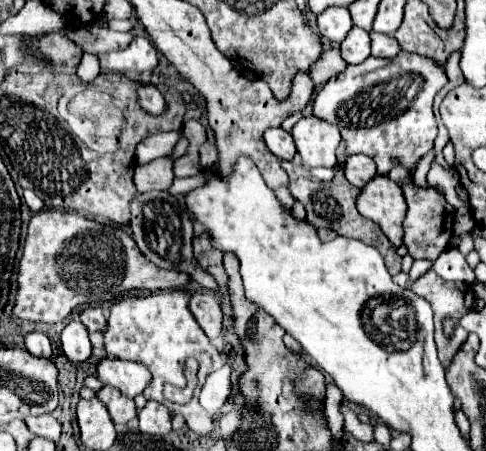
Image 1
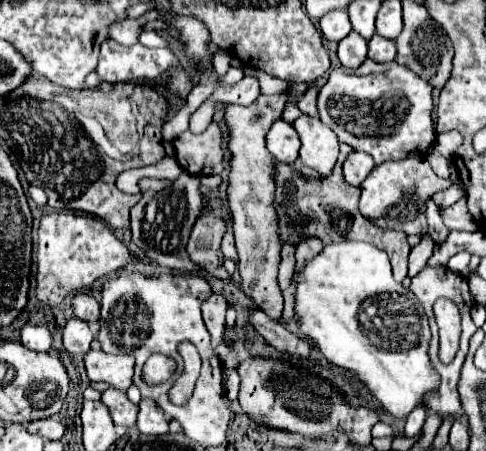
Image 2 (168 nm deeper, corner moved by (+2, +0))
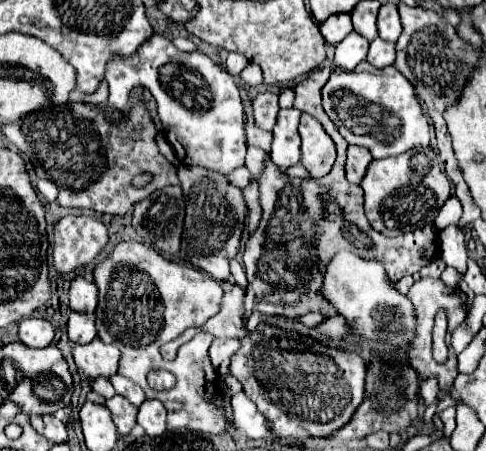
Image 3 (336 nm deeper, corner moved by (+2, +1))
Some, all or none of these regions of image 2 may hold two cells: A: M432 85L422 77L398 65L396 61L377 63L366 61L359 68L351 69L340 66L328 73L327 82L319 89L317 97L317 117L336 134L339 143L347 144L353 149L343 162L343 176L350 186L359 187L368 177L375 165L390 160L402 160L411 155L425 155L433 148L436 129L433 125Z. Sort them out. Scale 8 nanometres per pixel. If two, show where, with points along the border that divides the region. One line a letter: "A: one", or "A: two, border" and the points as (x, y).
A: two, border (353, 151), (365, 151), (375, 164)

